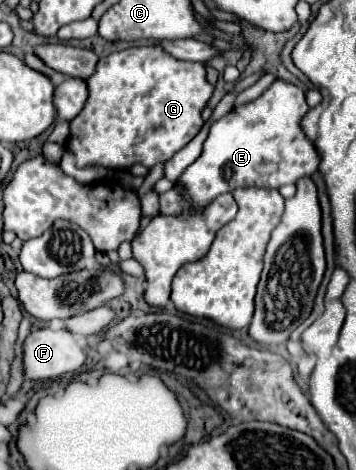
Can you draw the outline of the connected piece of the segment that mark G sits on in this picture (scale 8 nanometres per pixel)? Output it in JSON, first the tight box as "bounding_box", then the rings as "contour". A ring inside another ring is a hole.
{"bounding_box":[67,46,213,170],"contour":[[[157,46],[127,48],[101,58],[95,74],[87,80],[87,88],[89,98],[85,108],[71,120],[71,136],[67,140],[67,148],[79,156],[79,168],[87,164],[99,164],[111,170],[129,168],[137,162],[147,168],[153,168],[159,162],[167,162],[203,128],[205,122],[201,118],[201,110],[213,94],[213,86],[205,80],[203,64],[175,60]]]}

